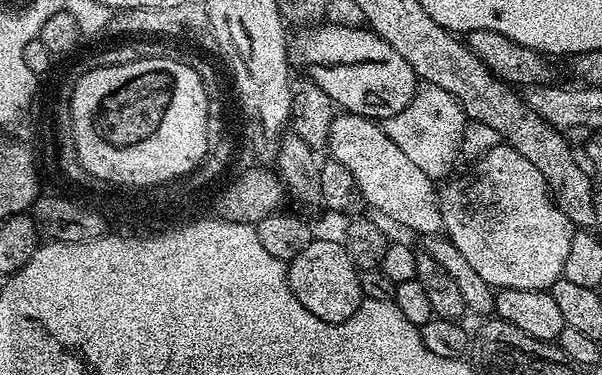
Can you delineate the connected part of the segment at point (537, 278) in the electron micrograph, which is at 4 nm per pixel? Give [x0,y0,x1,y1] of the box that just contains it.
[439,144,574,291]

